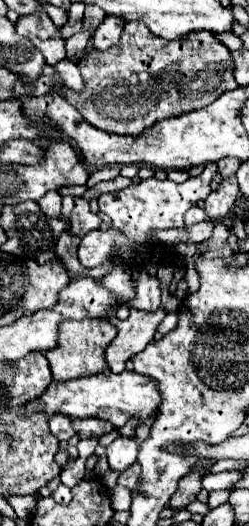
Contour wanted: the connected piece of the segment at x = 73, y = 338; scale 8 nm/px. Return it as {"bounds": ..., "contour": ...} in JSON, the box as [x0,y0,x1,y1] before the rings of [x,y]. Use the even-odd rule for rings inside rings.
{"bounds":[46,317,116,381],"contour":[[[102,317],[100,321],[88,321],[88,319],[62,321],[56,349],[52,349],[52,353],[46,353],[46,359],[50,363],[50,371],[52,371],[52,379],[54,381],[68,381],[74,377],[104,373],[108,369],[106,361],[104,361],[104,351],[114,337],[116,337],[116,325],[112,325],[106,317]]]}

